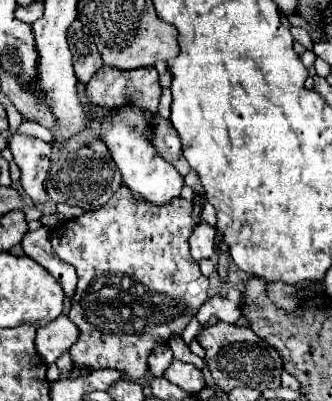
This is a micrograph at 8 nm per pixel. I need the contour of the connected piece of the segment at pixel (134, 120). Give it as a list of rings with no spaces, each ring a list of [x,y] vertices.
[[[120,106],[120,108],[112,110],[112,114],[104,116],[100,140],[106,144],[116,168],[122,174],[124,184],[130,190],[138,192],[152,204],[166,204],[172,198],[180,196],[184,180],[178,174],[178,170],[170,162],[166,162],[152,146],[154,118],[156,118],[156,114],[148,114],[148,110]]]

